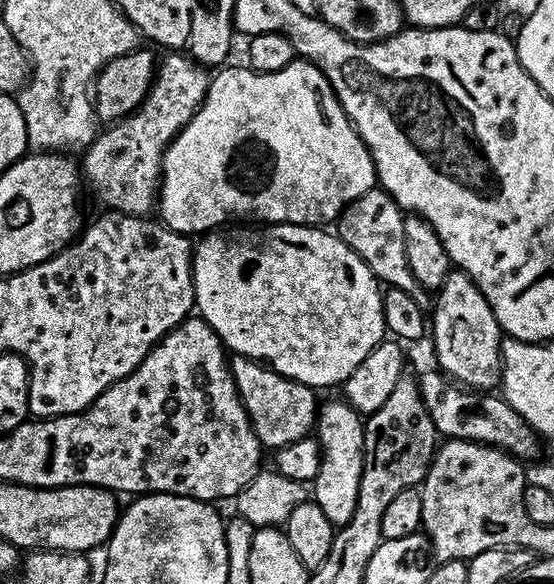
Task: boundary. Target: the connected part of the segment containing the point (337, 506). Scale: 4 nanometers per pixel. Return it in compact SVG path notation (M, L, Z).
M327 402L317 410L317 441L321 447L319 471L313 479L313 501L329 516L336 528L344 526L357 508L357 488L363 467L363 428L365 422L347 402Z

